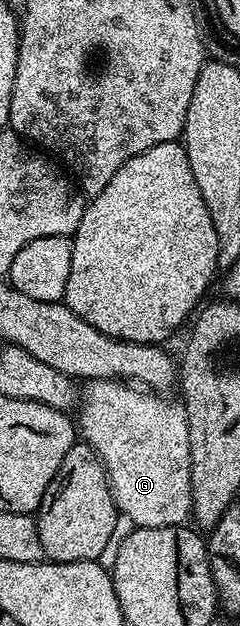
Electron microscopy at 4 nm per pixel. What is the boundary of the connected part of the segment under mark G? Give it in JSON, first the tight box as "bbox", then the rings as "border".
{"bbox":[76,379,192,527],"border":[[[91,379],[84,387],[80,391],[76,427],[84,442],[100,457],[119,512],[127,514],[134,527],[183,526],[192,515],[185,407],[166,399],[170,397],[121,379]]]}

